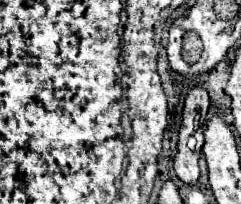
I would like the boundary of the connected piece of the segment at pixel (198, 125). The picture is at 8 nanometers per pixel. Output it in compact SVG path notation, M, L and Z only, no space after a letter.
M200 85L192 87L184 105L178 155L174 157L174 171L178 179L186 185L196 185L200 179L198 159L204 145L204 127L206 127L208 109L210 109L210 99L206 89Z

